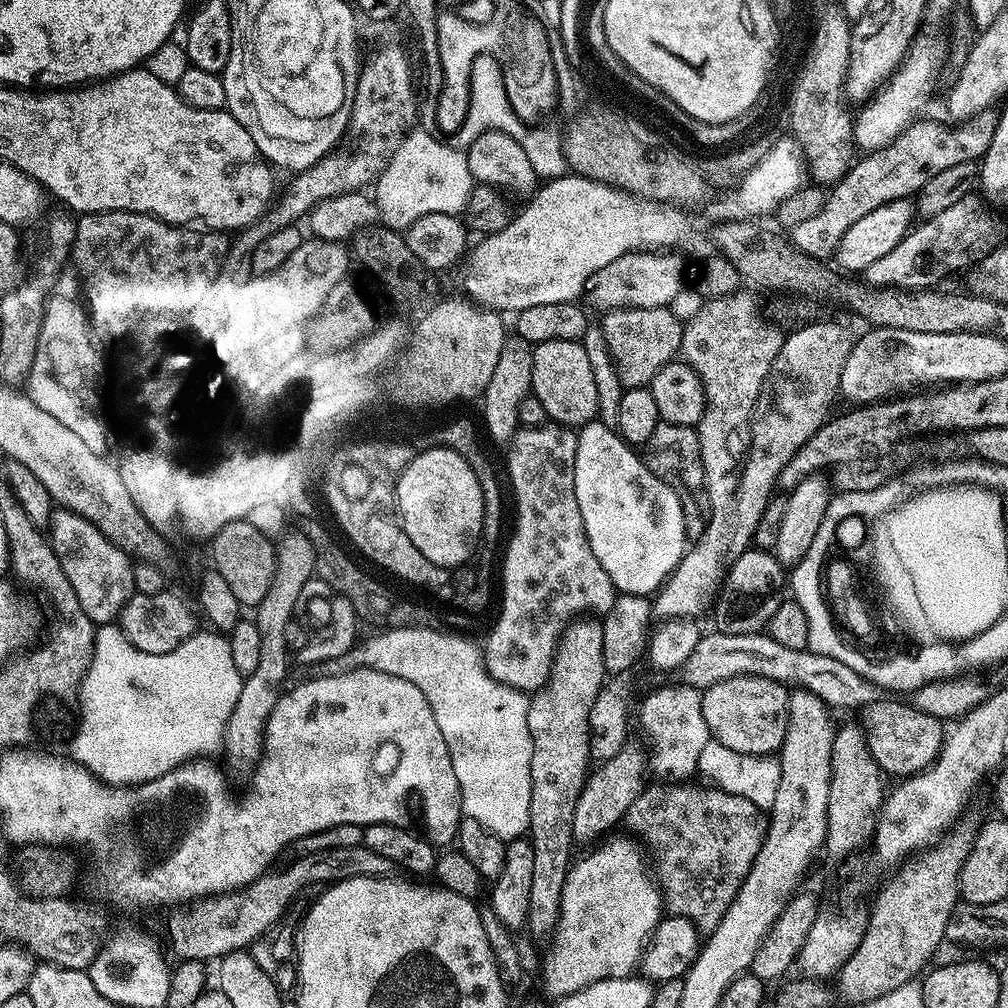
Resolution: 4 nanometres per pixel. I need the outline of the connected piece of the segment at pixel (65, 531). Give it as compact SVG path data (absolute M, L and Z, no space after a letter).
M57 507L53 511L50 543L86 618L90 618L96 626L113 623L134 595L134 564L128 553L114 546L89 520L80 519L69 508Z

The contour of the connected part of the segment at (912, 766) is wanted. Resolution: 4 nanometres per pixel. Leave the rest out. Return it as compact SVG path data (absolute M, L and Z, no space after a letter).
M877 698L866 705L863 705L864 712L858 717L859 723L862 725L864 735L868 737L868 749L874 758L874 762L881 770L881 773L887 774L889 777L907 778L915 776L917 772L923 772L924 769L930 767L937 756L940 754L940 748L944 744L946 735L945 725L930 714L926 714L922 710L916 708L915 703L908 702L903 704L900 698Z

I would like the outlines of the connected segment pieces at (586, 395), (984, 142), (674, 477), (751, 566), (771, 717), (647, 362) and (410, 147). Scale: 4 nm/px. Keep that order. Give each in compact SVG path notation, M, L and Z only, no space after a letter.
M555 340L535 345L532 350L531 395L542 402L542 410L549 421L561 426L589 424L598 416L598 386L583 343L579 340Z
M992 110L977 112L975 116L957 123L957 128L939 124L936 120L917 119L886 147L861 155L852 169L837 184L831 185L818 214L790 229L792 243L813 260L827 261L840 245L842 234L846 234L858 218L870 214L870 210L878 210L878 206L886 206L886 202L915 197L934 174L959 163L983 158L994 138L997 119L997 113Z
M660 423L650 434L650 438L642 445L642 459L645 466L666 482L678 494L682 514L684 515L684 534L689 541L695 542L708 526L708 496L704 493L704 467L702 466L702 450L698 442L695 427L687 428L677 424Z
M752 546L749 547L747 552L743 552L738 559L731 561L727 565L726 575L723 577L722 583L718 588L718 595L715 597L714 606L716 602L716 624L714 624L715 631L721 632L729 636L730 634L754 634L755 632L763 633L768 627L770 618L774 618L774 610L778 610L782 597L786 592L786 568L776 559L772 552L763 552L762 549Z
M731 676L714 686L703 689L700 697L702 718L706 718L709 737L732 750L738 750L738 754L772 756L779 753L788 729L789 695L789 689L785 685L779 684L777 680L771 680L762 676Z
M671 307L616 308L613 312L603 313L604 341L620 384L626 390L651 385L654 374L677 359L684 337L684 324L672 311Z
M414 128L405 135L402 144L404 151L396 150L389 155L374 184L376 190L374 194L372 193L372 198L379 221L387 228L402 232L424 214L450 213L455 216L459 215L469 200L469 190L474 183L469 174L467 153L450 144L450 146L442 147L436 154L438 144L435 138L430 133L419 130L419 128Z

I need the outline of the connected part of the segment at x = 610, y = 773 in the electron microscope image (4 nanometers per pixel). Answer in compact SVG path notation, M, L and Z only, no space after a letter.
M628 748L615 757L603 761L601 763L603 765L589 775L574 812L572 834L577 841L590 840L610 829L614 823L623 821L629 806L637 800L646 786L644 781L646 766L639 760L637 752Z

